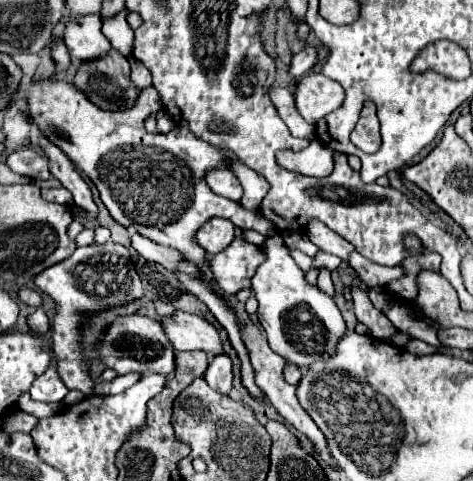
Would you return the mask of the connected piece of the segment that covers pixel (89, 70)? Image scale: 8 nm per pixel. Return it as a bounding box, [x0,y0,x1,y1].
[73,50,139,110]

